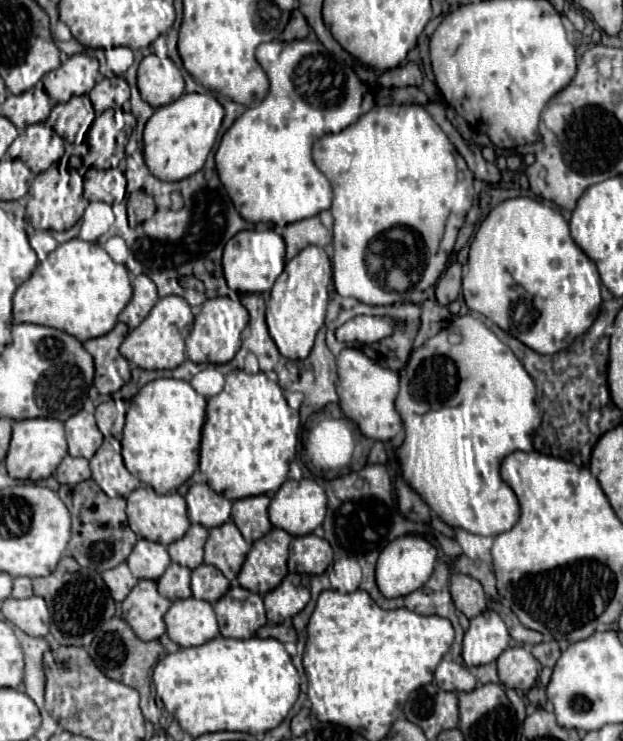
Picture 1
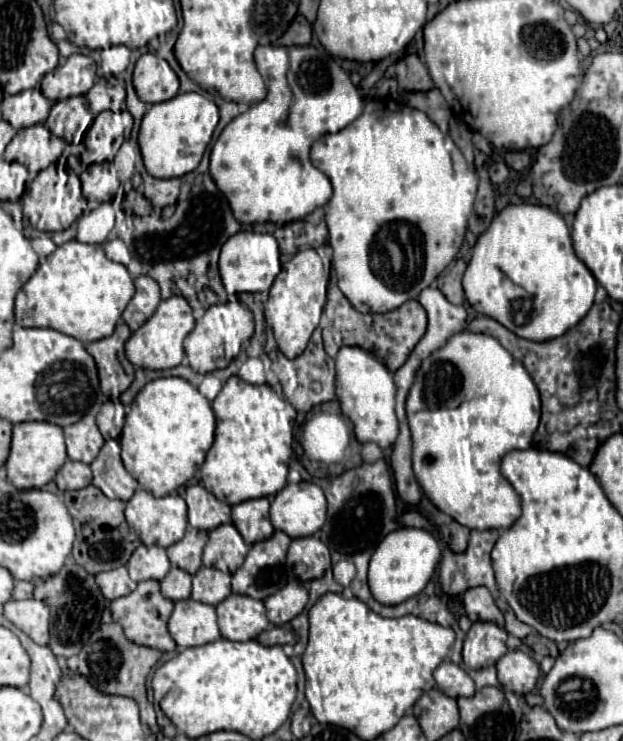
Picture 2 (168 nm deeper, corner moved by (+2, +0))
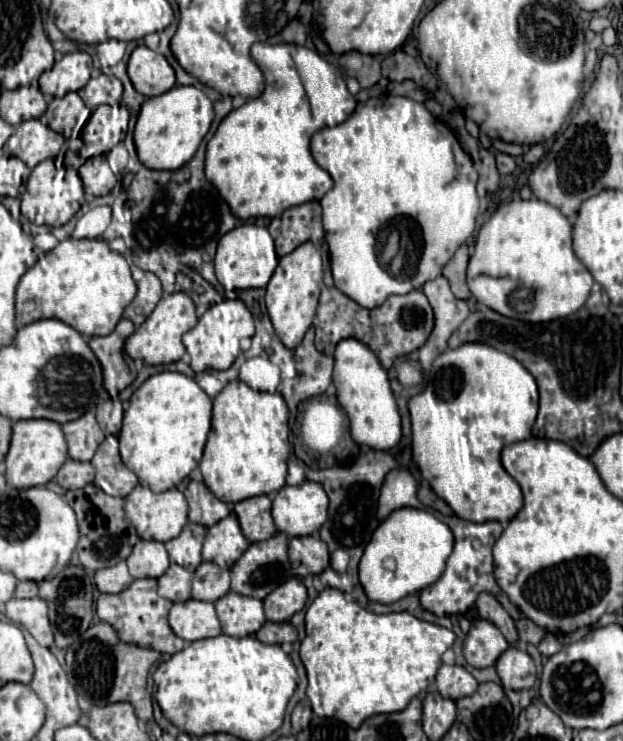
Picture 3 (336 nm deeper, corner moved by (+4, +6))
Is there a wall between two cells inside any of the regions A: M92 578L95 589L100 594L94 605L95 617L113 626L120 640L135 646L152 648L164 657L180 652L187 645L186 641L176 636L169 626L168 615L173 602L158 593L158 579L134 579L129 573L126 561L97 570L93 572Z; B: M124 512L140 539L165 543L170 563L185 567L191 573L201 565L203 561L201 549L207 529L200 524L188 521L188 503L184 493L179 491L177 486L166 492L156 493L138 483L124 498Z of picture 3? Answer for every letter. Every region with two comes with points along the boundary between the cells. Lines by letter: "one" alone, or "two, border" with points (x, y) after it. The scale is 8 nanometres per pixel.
A: two, border (134, 579), (127, 587), (117, 593), (99, 593)
B: two, border (188, 521), (177, 535), (166, 543)

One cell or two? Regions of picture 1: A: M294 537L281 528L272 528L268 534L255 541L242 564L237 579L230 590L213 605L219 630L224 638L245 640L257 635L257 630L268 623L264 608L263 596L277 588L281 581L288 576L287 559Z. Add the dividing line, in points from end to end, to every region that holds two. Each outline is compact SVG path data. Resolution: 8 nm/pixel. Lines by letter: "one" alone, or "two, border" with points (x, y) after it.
A: two, border (235, 582), (250, 591), (255, 591), (261, 597)

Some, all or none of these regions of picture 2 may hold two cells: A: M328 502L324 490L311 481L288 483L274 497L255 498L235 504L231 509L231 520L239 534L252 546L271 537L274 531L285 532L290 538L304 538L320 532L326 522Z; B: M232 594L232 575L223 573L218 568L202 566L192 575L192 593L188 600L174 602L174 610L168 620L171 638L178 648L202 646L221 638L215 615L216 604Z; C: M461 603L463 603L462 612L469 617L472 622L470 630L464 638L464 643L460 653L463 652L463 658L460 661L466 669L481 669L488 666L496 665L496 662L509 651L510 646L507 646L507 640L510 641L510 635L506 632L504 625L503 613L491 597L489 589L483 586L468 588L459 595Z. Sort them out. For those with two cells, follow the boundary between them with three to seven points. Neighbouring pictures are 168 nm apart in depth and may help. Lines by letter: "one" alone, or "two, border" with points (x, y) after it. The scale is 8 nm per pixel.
A: two, border (271, 498), (269, 501), (269, 521), (274, 530)
B: two, border (190, 598), (209, 603), (214, 607)
C: two, border (472, 622), (480, 619), (494, 621), (502, 626)

